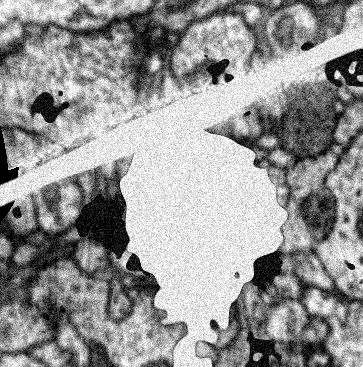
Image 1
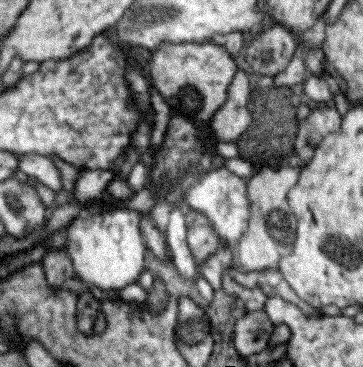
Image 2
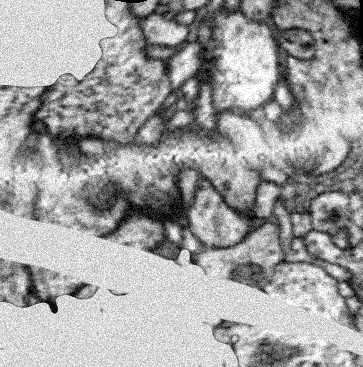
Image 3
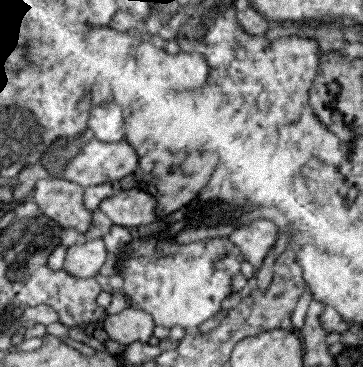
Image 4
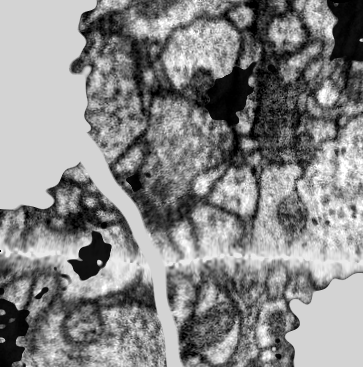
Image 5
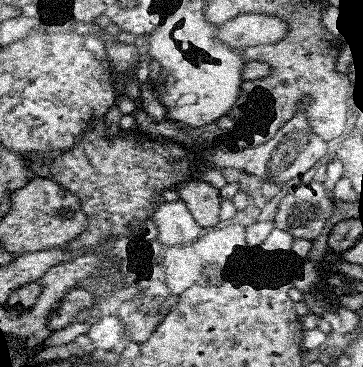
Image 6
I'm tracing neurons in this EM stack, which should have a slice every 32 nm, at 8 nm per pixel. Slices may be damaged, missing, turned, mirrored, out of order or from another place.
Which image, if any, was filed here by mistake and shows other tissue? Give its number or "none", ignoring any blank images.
4

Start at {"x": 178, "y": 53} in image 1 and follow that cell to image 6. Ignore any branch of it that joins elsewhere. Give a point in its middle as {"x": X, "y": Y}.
{"x": 44, "y": 216}

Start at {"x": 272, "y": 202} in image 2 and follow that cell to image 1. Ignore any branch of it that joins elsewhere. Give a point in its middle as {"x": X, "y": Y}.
{"x": 308, "y": 215}

